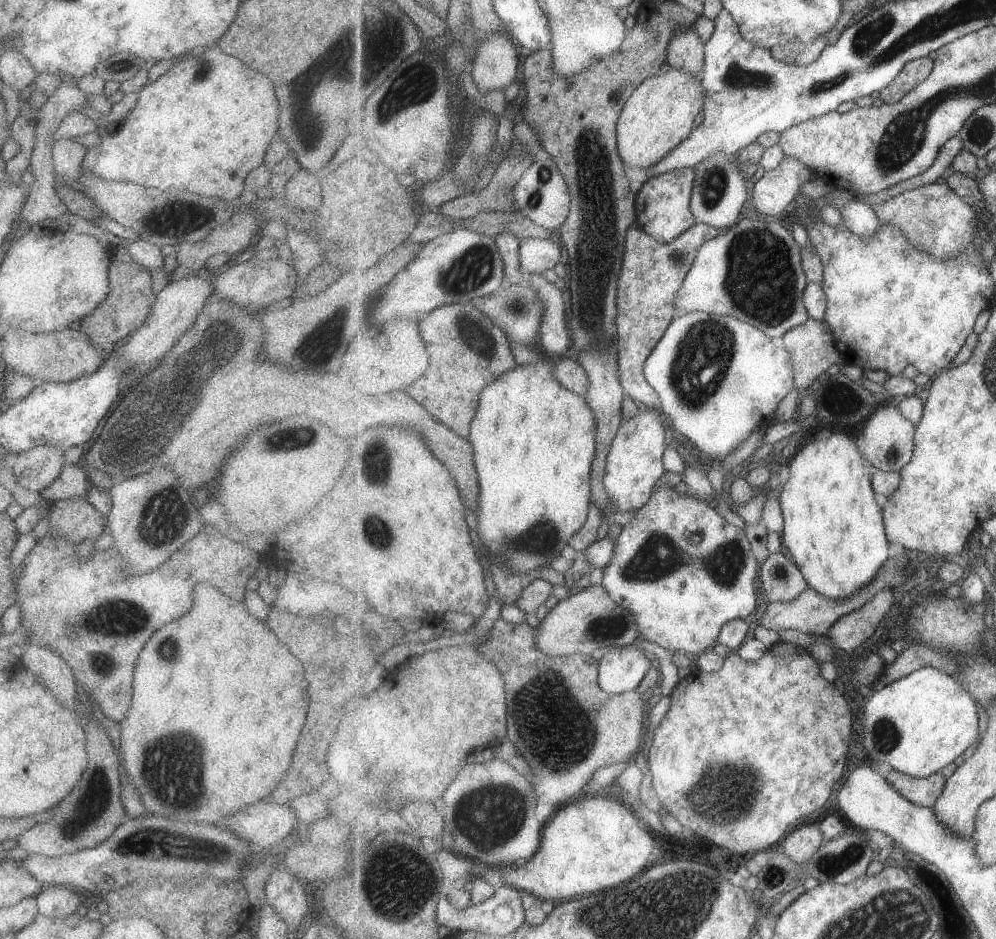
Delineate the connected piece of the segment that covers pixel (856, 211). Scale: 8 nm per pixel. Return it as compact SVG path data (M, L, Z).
M861 197L858 201L851 201L842 208L842 223L845 224L851 232L865 238L874 237L882 225L879 215L874 208L864 202Z

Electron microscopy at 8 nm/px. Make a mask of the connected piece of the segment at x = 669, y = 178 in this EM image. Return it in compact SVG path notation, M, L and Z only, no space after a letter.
M694 167L673 169L649 179L637 192L636 224L663 244L675 241L684 232L692 229L698 223L690 207L695 179Z

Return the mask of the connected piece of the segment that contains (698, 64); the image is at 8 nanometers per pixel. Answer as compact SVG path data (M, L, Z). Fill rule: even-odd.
M695 29L680 36L670 45L669 64L681 72L701 78L706 59L706 44L701 42Z

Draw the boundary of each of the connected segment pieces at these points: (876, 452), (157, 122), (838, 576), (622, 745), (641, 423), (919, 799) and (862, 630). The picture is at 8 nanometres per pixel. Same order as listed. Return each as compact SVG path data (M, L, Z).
M885 402L863 424L862 434L865 444L862 453L875 468L889 472L900 472L912 461L916 444L916 428L917 425L911 422L897 405L890 406Z
M211 45L211 49L205 50L197 57L182 57L181 60L172 66L168 72L159 76L155 82L147 84L139 90L136 104L125 118L118 124L112 134L101 138L99 146L86 148L85 156L82 158L83 166L90 172L108 181L129 181L133 184L146 187L155 186L159 190L183 190L183 192L197 192L204 197L217 197L225 202L236 203L236 199L243 190L243 178L262 163L263 154L267 146L271 144L275 132L277 132L277 98L273 94L273 86L267 75L249 68L234 56L225 54L219 47Z
M845 432L812 440L788 462L790 477L778 493L786 520L781 544L787 547L790 558L803 571L809 587L832 599L842 599L864 589L883 564L892 559L883 503L873 488L872 477L865 474L861 454L855 438Z
M499 614L494 622L488 634L488 639L485 639L483 644L475 643L473 646L476 646L479 653L485 655L491 662L494 662L495 666L497 666L497 670L501 672L501 675L505 676L505 688L509 698L509 738L513 740L513 744L517 744L519 754L523 754L523 756L527 758L527 762L531 764L530 769L532 772L530 777L534 782L538 803L555 804L555 802L559 802L559 800L564 800L564 802L567 803L573 800L579 796L581 788L591 780L591 777L597 770L611 764L618 764L619 762L632 762L635 754L639 752L639 746L643 748L643 726L645 726L645 724L643 724L641 720L643 720L643 713L648 711L647 702L645 701L646 697L644 697L639 690L623 694L613 694L603 690L600 685L600 661L595 660L591 655L575 653L574 655L560 657L543 657L544 655L536 648L535 629L525 622L509 622L502 614Z
M639 404L640 411L626 423L612 442L606 462L604 478L612 510L621 512L638 511L650 501L654 493L655 482L666 472L664 467L665 428L661 425L663 412Z
M890 768L886 779L907 800L932 809L936 805L937 799L943 794L947 782L945 776L940 772L925 778L917 778L893 768Z
M890 589L881 591L859 610L842 616L829 629L828 636L836 646L847 653L859 648L875 632L883 616L898 600L899 595Z

